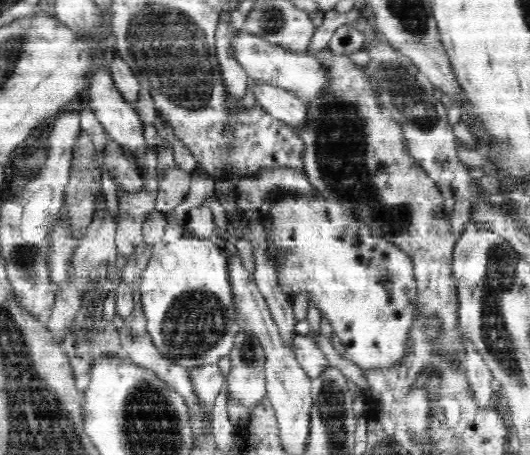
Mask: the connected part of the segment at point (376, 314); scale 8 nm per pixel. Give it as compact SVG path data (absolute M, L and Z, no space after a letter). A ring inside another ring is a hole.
M298 192L285 193L281 199L274 199L271 202L271 205L267 208L265 222L269 225L267 231L269 244L273 244L273 248L276 251L280 251L282 256L284 256L278 262L277 268L277 280L282 295L287 297L295 306L298 306L295 303L296 296L300 292L305 292L308 298L303 305L310 303L320 310L320 315L328 320L330 325L332 325L334 335L340 338L340 342L345 346L347 356L362 370L388 370L390 367L394 368L396 364L400 364L406 358L406 354L408 354L408 342L410 342L413 322L418 314L417 283L415 282L414 266L410 262L411 259L409 257L406 258L406 254L402 254L402 250L398 250L398 246L394 246L390 242L376 242L376 238L372 236L372 230L368 226L364 226L360 220L356 220L350 214L350 210L346 210L342 204L334 204L334 202L324 200L324 197L320 194L318 196L304 196L304 194Z

